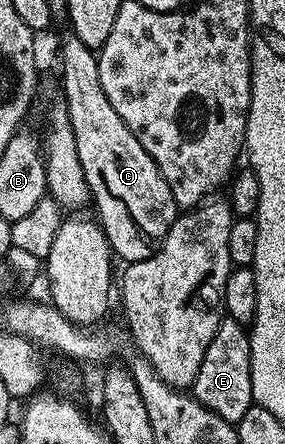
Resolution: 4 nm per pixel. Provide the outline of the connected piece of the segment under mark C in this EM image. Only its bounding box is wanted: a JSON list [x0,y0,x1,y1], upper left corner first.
[62,32,180,264]

